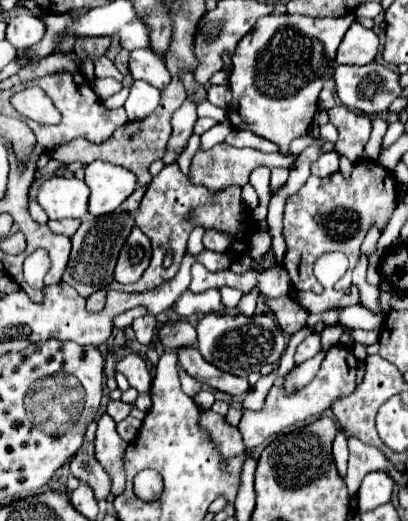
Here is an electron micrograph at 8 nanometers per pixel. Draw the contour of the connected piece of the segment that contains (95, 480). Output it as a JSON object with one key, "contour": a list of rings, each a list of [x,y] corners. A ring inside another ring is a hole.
{"contour":[[[96,421],[89,424],[87,434],[85,434],[85,442],[83,446],[77,450],[77,454],[73,456],[69,470],[75,478],[87,482],[97,498],[107,498],[111,494],[111,478],[109,474],[103,470],[103,466],[99,466],[97,458],[95,458],[95,433],[97,429]]]}

